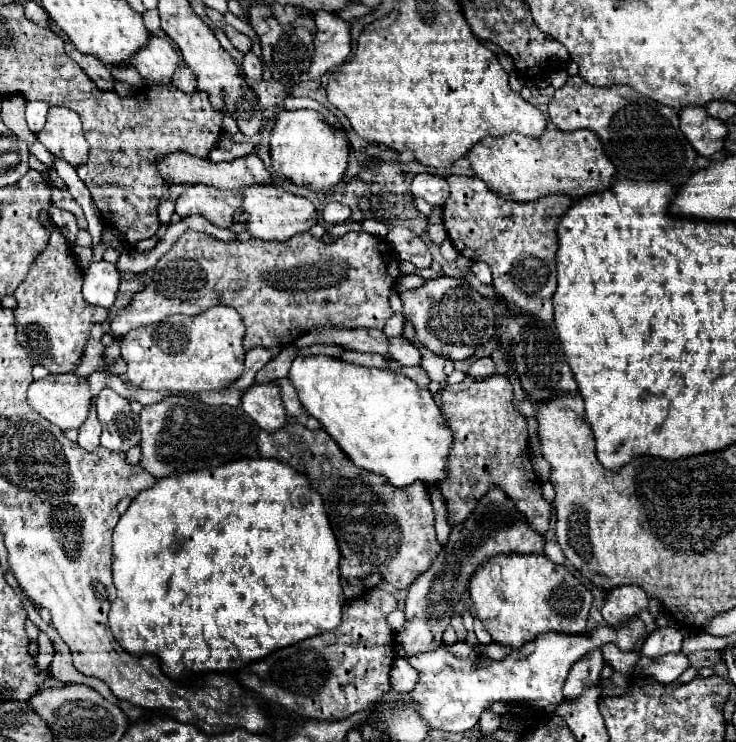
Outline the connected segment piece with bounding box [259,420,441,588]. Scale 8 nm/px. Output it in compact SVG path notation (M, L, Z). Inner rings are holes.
M291 420L275 432L261 432L259 454L275 458L305 472L315 490L327 500L327 516L341 548L341 572L345 580L379 572L395 588L409 588L417 574L425 572L439 554L433 506L423 482L405 488L391 486L383 476L357 468L337 442L323 430L309 430Z

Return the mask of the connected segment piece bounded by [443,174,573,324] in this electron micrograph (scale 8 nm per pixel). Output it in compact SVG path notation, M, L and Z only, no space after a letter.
M451 174L445 180L451 186L451 194L443 206L443 224L457 252L469 260L487 262L493 272L493 286L501 298L551 324L551 298L557 286L557 238L553 230L557 218L573 200L563 194L547 194L533 202L513 202L493 194L477 176Z

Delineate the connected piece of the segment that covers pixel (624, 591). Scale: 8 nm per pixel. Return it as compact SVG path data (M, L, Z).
M617 586L607 592L603 602L603 618L609 626L621 626L647 608L647 594L639 586Z

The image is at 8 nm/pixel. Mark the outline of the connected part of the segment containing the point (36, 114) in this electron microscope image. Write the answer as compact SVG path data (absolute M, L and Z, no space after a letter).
M43 100L27 102L27 126L33 134L37 134L45 126L45 118L49 112L49 104Z

